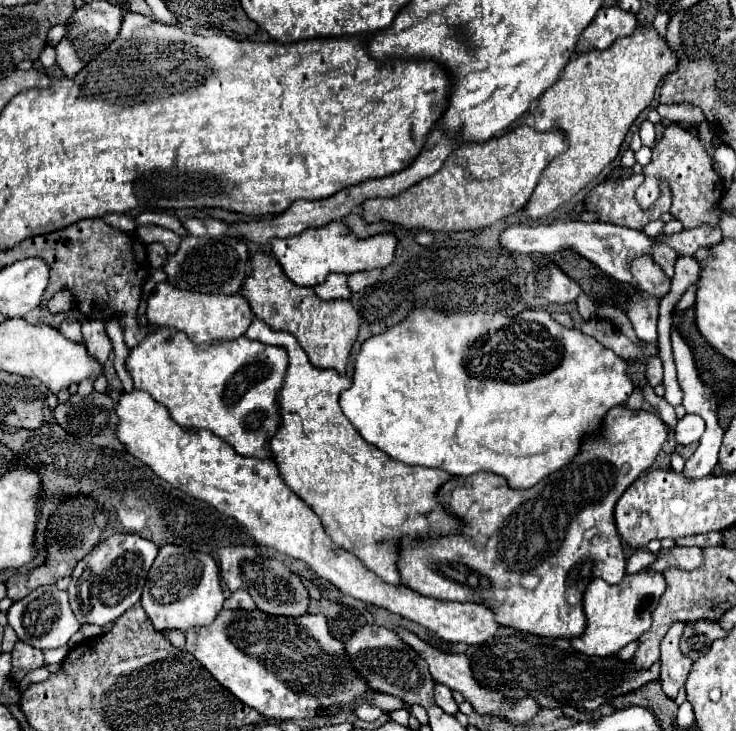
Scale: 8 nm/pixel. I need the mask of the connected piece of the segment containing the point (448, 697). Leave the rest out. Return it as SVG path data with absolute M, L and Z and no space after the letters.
M436 684L436 686L434 686L434 698L436 698L436 704L438 704L446 714L456 714L458 704L454 702L450 688L446 688L446 686L442 686L442 684Z

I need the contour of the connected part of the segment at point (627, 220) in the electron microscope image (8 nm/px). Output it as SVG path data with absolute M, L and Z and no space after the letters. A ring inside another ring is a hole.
M632 174L630 178L618 178L618 180L612 180L612 178L606 178L602 180L594 190L588 192L586 200L584 200L584 210L586 212L592 212L598 216L598 220L604 220L604 222L610 222L610 224L616 224L616 226L626 226L626 228L634 228L634 230L642 230L646 224L650 224L652 220L658 220L664 212L668 212L671 207L672 199L667 182L661 182L661 197L659 204L654 204L652 208L648 210L642 210L634 198L634 192L636 188L644 182L644 174Z

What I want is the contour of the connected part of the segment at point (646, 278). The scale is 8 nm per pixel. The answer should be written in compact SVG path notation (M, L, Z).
M652 256L634 258L630 272L642 292L656 296L656 298L664 298L668 294L670 278L664 276L664 272L654 264Z

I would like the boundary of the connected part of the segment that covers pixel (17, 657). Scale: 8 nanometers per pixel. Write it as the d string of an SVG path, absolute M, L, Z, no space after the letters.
M16 642L14 650L12 650L12 666L16 670L16 680L22 680L26 676L26 672L40 668L44 664L42 652L38 648L32 648L26 642Z

